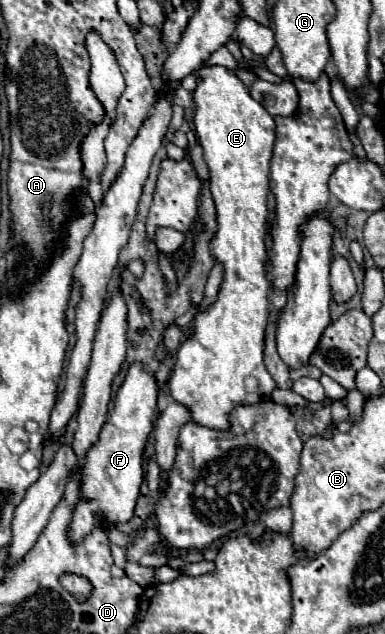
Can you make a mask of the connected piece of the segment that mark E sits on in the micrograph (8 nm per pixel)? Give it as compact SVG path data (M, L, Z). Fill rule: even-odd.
M203 66L197 70L197 76L201 78L195 94L193 94L193 100L197 104L195 108L195 132L197 132L197 138L199 138L199 144L203 146L203 158L205 158L205 164L209 166L209 182L211 182L211 194L213 194L213 200L215 200L215 208L217 208L217 232L215 236L211 238L209 242L209 248L211 248L211 254L213 258L223 266L223 280L221 280L221 286L219 286L219 292L217 292L217 300L205 308L203 312L199 312L195 318L193 318L193 328L191 328L191 334L189 338L179 346L177 350L177 360L175 360L175 366L173 366L173 376L169 380L169 392L173 396L173 400L177 400L179 404L183 404L189 414L191 414L191 420L195 424L203 424L207 428L215 428L215 430L223 430L223 428L229 428L229 412L237 406L247 406L247 404L257 404L257 402L263 402L271 396L271 392L275 390L275 382L273 378L269 376L265 364L263 364L263 350L265 350L265 326L267 326L267 316L269 316L269 290L271 290L271 282L267 280L267 246L265 246L265 236L267 236L267 222L269 222L269 208L267 208L267 202L269 202L269 162L271 162L271 154L273 154L273 142L275 142L275 120L273 116L259 104L251 98L249 90L243 86L243 82L227 68L223 66Z

